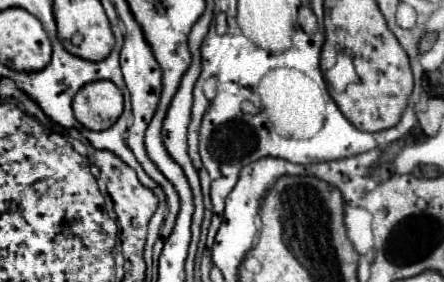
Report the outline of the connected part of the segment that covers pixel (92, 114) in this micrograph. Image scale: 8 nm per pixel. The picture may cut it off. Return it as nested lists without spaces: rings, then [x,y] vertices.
[[[113,81],[87,83],[77,91],[73,111],[83,127],[91,131],[109,129],[123,113],[123,93]]]

